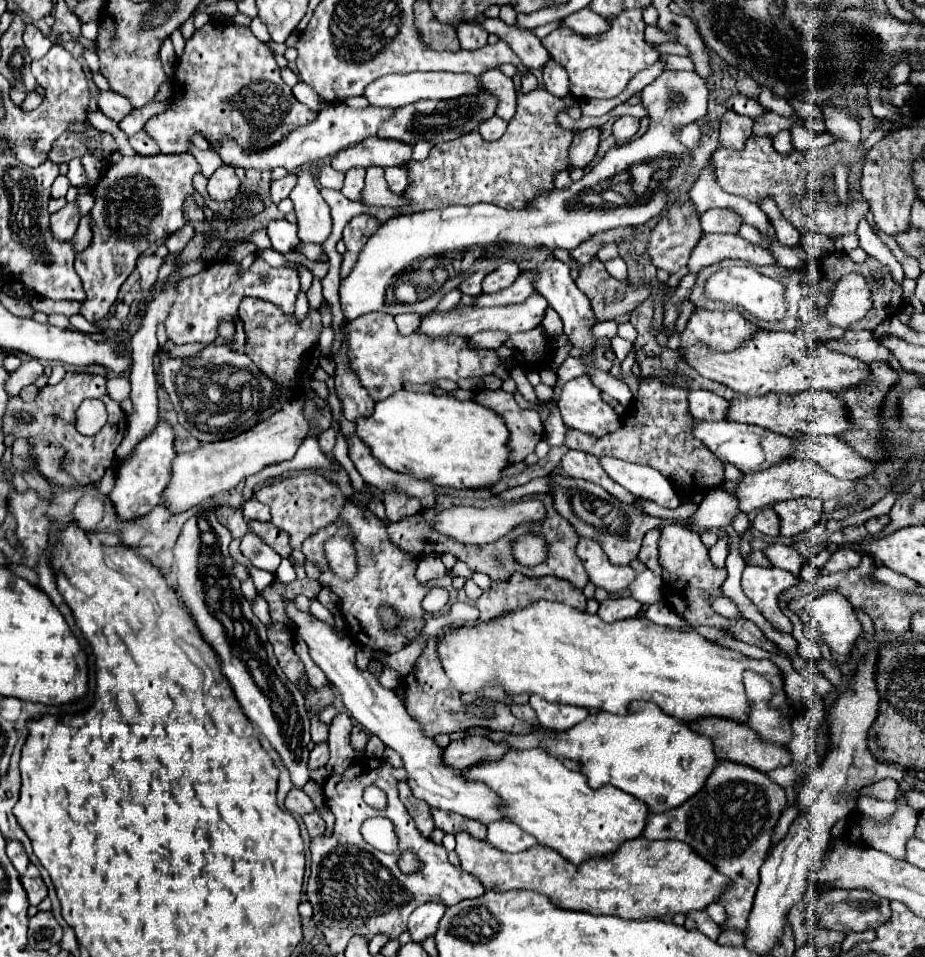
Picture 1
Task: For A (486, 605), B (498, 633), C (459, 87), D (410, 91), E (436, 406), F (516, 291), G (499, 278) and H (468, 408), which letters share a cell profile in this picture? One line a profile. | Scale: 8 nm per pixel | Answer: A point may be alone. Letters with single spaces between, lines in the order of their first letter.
A
B
C D
E H
F
G

